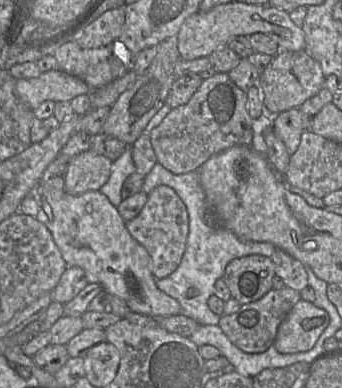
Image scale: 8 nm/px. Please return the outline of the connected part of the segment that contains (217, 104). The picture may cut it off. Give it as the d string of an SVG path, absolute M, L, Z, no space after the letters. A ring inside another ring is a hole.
M217 72L214 76L202 81L199 89L185 105L171 109L163 121L149 132L149 135L157 162L173 174L185 174L198 171L210 157L232 146L251 146L252 121L247 110L246 93L230 79L228 73Z

